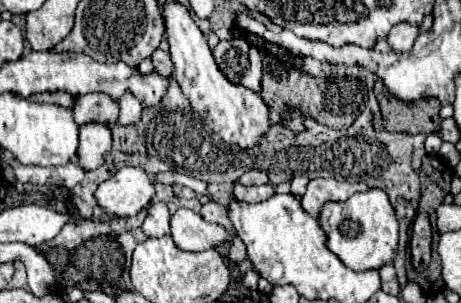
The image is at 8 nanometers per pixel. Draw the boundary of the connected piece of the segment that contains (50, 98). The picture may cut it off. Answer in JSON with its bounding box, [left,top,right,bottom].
[32,92,76,108]

